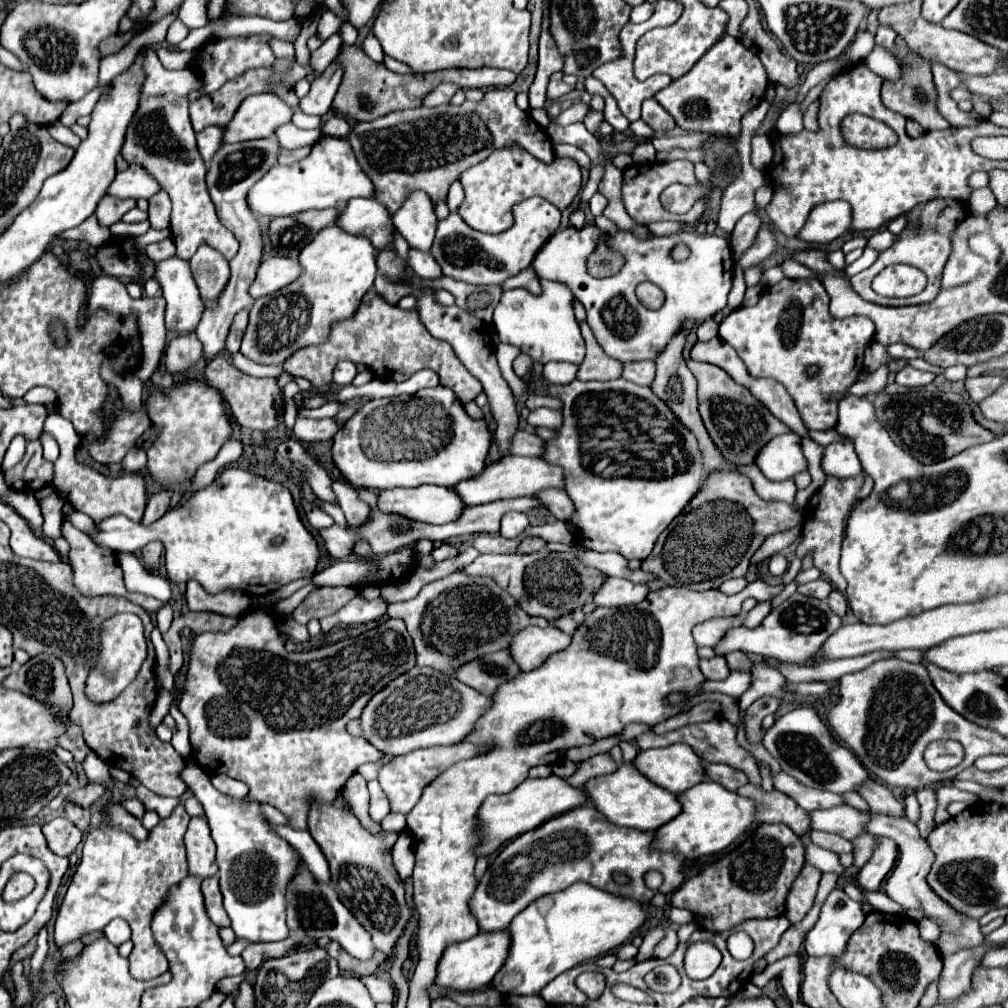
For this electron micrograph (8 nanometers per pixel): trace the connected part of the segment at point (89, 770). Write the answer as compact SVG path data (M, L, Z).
M88 753L86 755L86 759L82 761L82 767L84 767L84 773L86 773L86 777L90 779L90 781L106 781L108 783L108 789L114 785L114 781L112 781L112 777L110 777L110 773L108 773L108 763L106 761L102 761L96 753Z

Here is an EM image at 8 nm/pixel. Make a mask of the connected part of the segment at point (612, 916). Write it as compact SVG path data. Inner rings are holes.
M574 883L560 893L542 895L512 919L508 927L508 959L490 985L504 997L540 995L540 991L560 973L588 959L606 955L628 941L632 933L644 925L646 915L648 905L608 895L586 883Z

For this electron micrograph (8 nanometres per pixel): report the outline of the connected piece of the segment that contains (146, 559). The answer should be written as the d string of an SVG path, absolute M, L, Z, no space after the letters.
M148 543L148 545L144 545L142 549L140 549L140 561L144 563L144 567L148 569L148 571L152 571L152 573L156 573L158 571L158 567L160 567L160 555L162 555L162 543Z

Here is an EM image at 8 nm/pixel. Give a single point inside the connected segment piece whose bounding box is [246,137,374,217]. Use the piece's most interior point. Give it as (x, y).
(329, 176)

